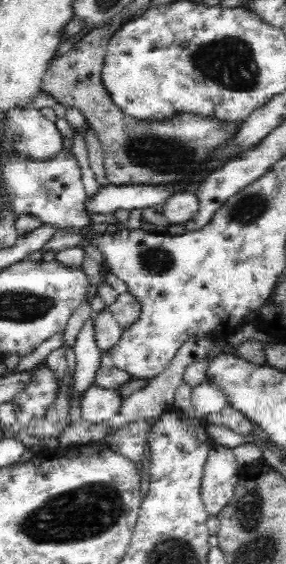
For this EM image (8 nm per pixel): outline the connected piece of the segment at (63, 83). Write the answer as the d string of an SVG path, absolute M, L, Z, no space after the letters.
M111 22L109 26L91 30L78 40L70 51L54 58L48 64L41 81L41 91L50 93L60 105L80 109L100 140L102 156L104 156L102 166L104 166L106 180L110 184L116 186L176 186L178 191L186 191L190 185L199 186L202 181L199 180L198 171L219 146L226 145L238 133L238 125L194 114L176 114L169 120L163 121L139 120L120 111L108 95L108 90L101 78L101 71L108 41L121 25L123 23Z

